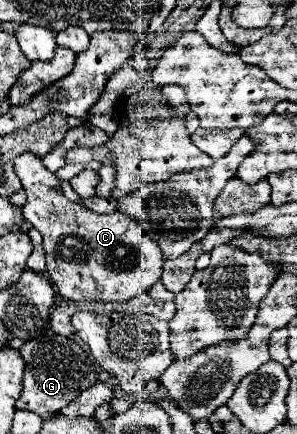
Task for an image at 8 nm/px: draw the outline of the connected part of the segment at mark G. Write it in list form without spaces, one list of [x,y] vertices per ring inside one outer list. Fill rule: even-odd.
[[[42,336],[36,340],[28,340],[20,346],[20,354],[26,360],[24,372],[24,390],[16,402],[18,410],[28,410],[38,414],[40,418],[50,418],[60,412],[60,408],[68,406],[80,392],[90,388],[96,380],[96,364],[90,354],[70,338],[64,336]]]

